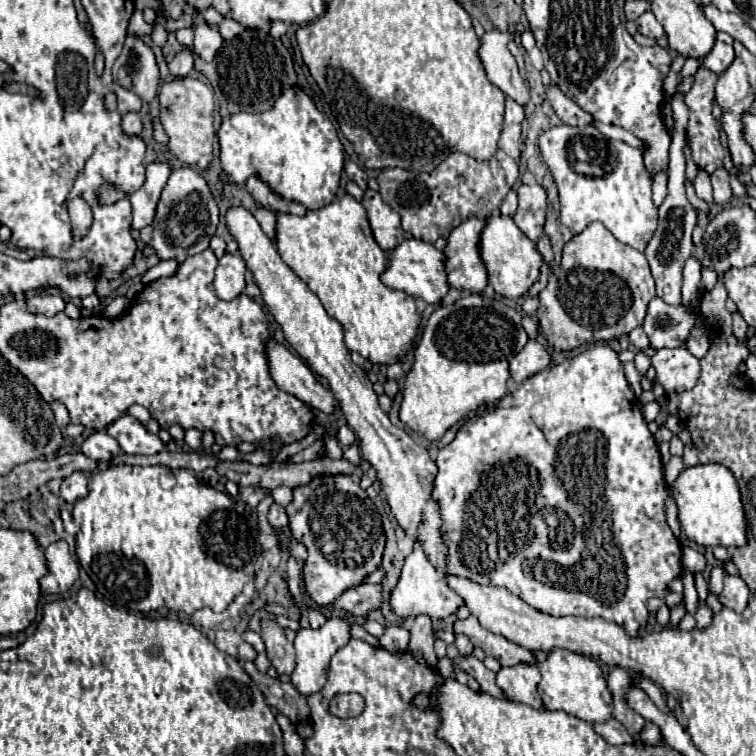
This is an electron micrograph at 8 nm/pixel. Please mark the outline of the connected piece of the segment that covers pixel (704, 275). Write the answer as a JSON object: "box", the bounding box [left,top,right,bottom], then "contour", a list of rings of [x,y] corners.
{"box":[701,267,719,291],"contour":[[[703,267],[701,269],[701,281],[704,291],[710,291],[718,281],[719,275],[716,271]]]}

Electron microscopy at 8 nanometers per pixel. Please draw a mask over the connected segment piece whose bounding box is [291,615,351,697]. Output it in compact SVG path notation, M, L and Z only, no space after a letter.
M329 617L325 621L323 627L319 629L311 629L311 627L301 627L297 631L297 637L295 637L295 649L297 649L297 667L291 675L291 683L299 689L301 695L311 695L311 693L317 693L325 681L327 681L327 669L329 669L329 661L331 657L337 653L337 649L345 647L345 643L349 643L351 635L349 635L349 621L347 617Z

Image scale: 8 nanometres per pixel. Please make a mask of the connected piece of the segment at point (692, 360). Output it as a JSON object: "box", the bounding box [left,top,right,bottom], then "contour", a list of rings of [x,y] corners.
{"box":[651,349,701,393],"contour":[[[659,349],[651,357],[651,361],[657,371],[655,381],[667,393],[681,393],[693,389],[701,373],[699,359],[687,349]]]}

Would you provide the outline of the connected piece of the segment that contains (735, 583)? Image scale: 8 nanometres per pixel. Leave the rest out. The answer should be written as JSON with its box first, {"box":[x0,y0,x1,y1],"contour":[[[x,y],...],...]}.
{"box":[719,575,751,613],"contour":[[[725,575],[725,589],[723,589],[723,593],[719,595],[719,601],[721,601],[725,607],[729,607],[729,609],[741,613],[741,611],[745,611],[745,607],[747,607],[749,595],[751,595],[751,591],[749,591],[747,583],[745,583],[739,575]]]}

